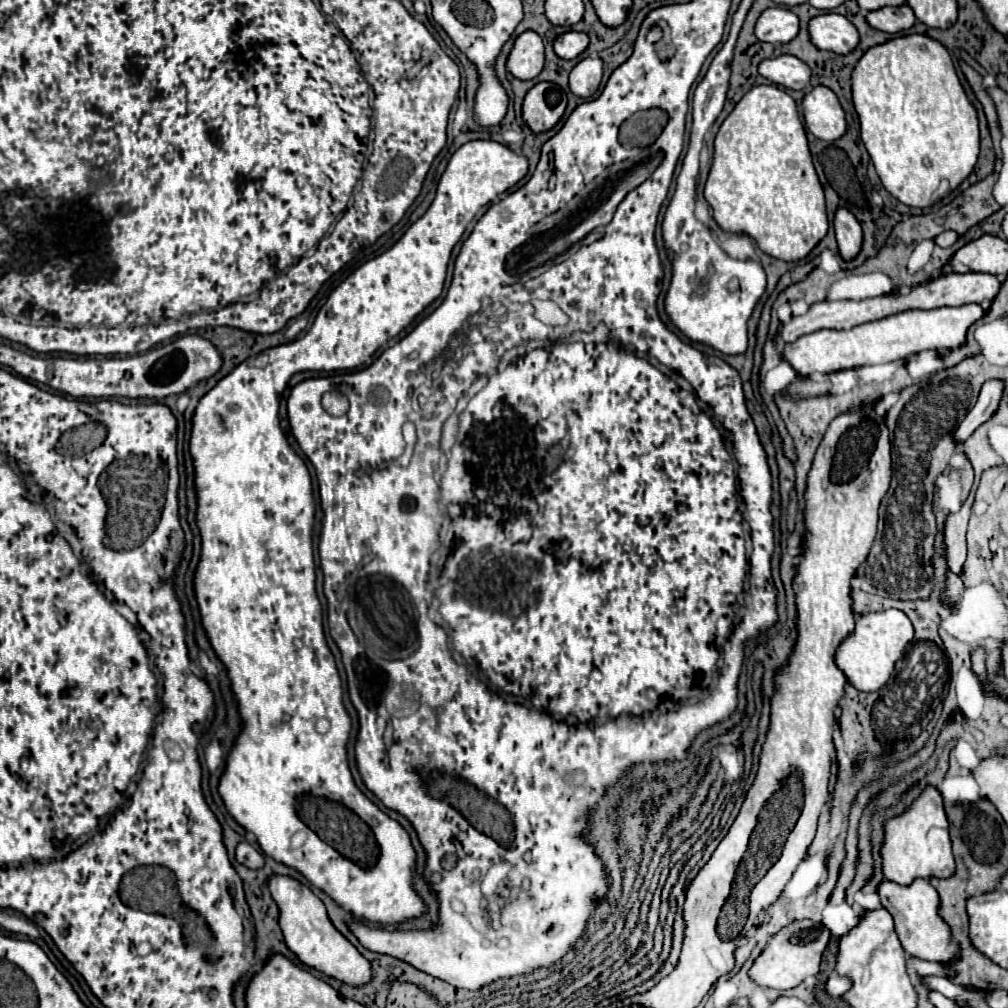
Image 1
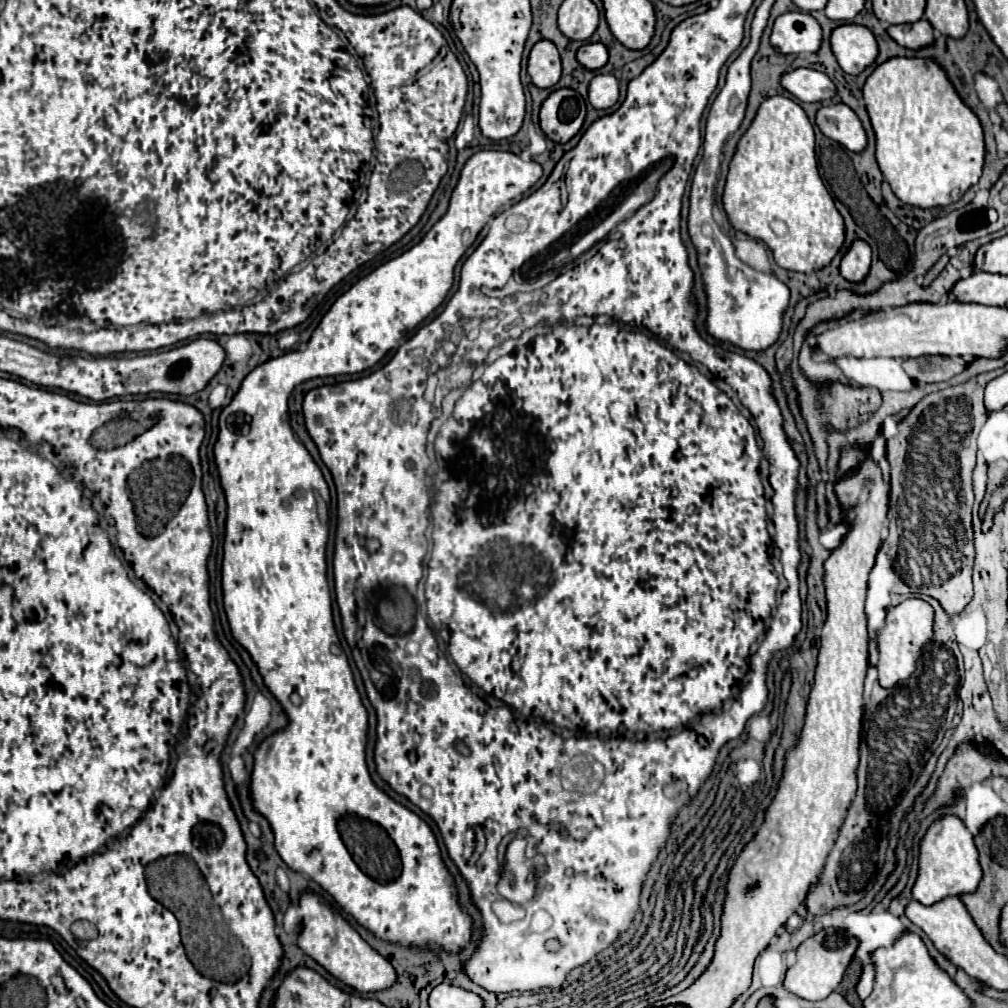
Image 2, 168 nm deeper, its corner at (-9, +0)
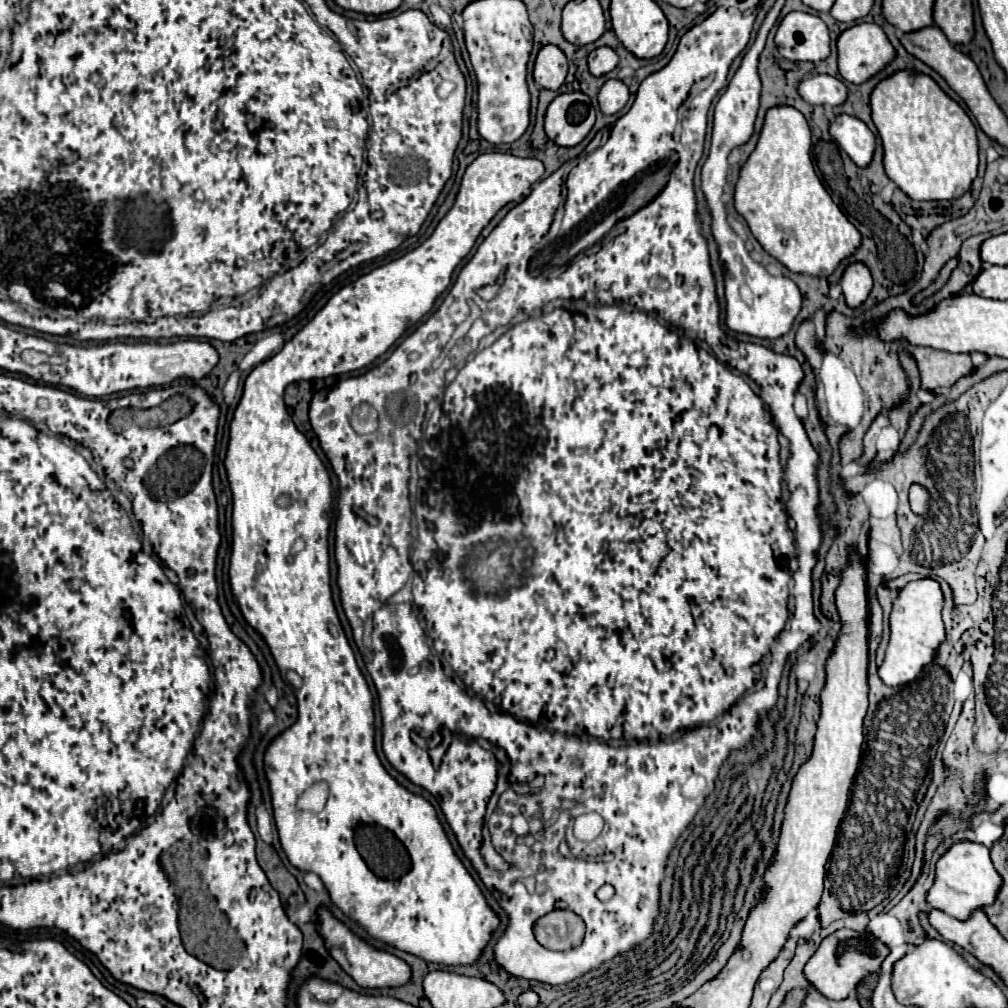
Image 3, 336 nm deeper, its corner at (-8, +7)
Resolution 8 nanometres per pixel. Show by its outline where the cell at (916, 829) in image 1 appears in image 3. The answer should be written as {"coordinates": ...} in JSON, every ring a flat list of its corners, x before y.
{"coordinates":[[961,842,951,846,951,850,937,862,937,878,927,894,927,902,957,920,967,920,971,912,995,904,1001,888,1003,880,989,858,989,848,973,842]]}

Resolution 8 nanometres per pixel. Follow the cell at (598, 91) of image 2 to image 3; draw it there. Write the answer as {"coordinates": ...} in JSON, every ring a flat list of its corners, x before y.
{"coordinates":[[607,80,599,92,599,106,601,112,611,116,623,110,629,100,629,88,621,80]]}

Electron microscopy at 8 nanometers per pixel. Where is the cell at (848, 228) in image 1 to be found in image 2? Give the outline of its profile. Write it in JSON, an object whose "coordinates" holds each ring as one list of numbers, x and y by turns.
{"coordinates":[[854,239,846,255,842,257,840,273,848,281,862,281,866,277,866,271,870,269,870,255,872,255,870,245,864,239]]}

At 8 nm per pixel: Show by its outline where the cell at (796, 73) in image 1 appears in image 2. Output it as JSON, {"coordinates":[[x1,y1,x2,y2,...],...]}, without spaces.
{"coordinates":[[798,67,794,71,788,71,780,77,782,87,792,93,800,101,826,101,832,99,836,93,834,83,828,79,826,73,820,73,816,69]]}

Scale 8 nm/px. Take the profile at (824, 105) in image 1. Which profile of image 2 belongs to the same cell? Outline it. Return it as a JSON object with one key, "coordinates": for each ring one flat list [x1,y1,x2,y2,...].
{"coordinates":[[846,103,820,107,816,113,816,125,826,137,834,139,836,143,844,145,850,151,860,153,866,147,864,127,856,113]]}

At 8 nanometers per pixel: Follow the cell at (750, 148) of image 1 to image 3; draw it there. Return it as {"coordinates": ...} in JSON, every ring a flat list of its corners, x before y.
{"coordinates":[[789,106,771,108,767,112,757,148,749,156,747,164,741,168,735,190,735,208,747,220,759,244,795,274,807,274,815,278,831,276,837,266,849,256,853,256,855,250,861,246,859,230,835,206,835,202,831,200,831,196,815,174,811,162,811,130,807,126,805,116]]}

